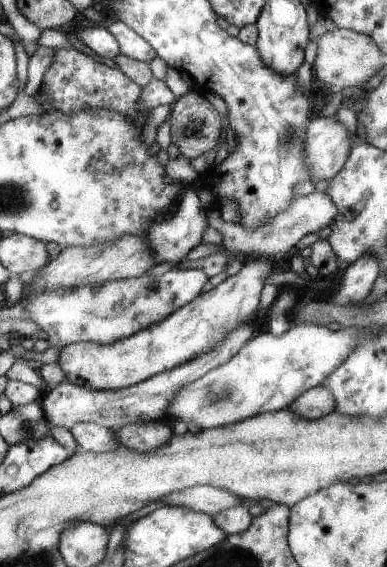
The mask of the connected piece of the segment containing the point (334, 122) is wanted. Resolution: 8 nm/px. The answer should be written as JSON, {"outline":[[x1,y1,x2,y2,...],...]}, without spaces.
{"outline":[[318,117,309,123,304,161,314,183,331,179,343,167,352,152,354,136,345,124,333,117]]}

